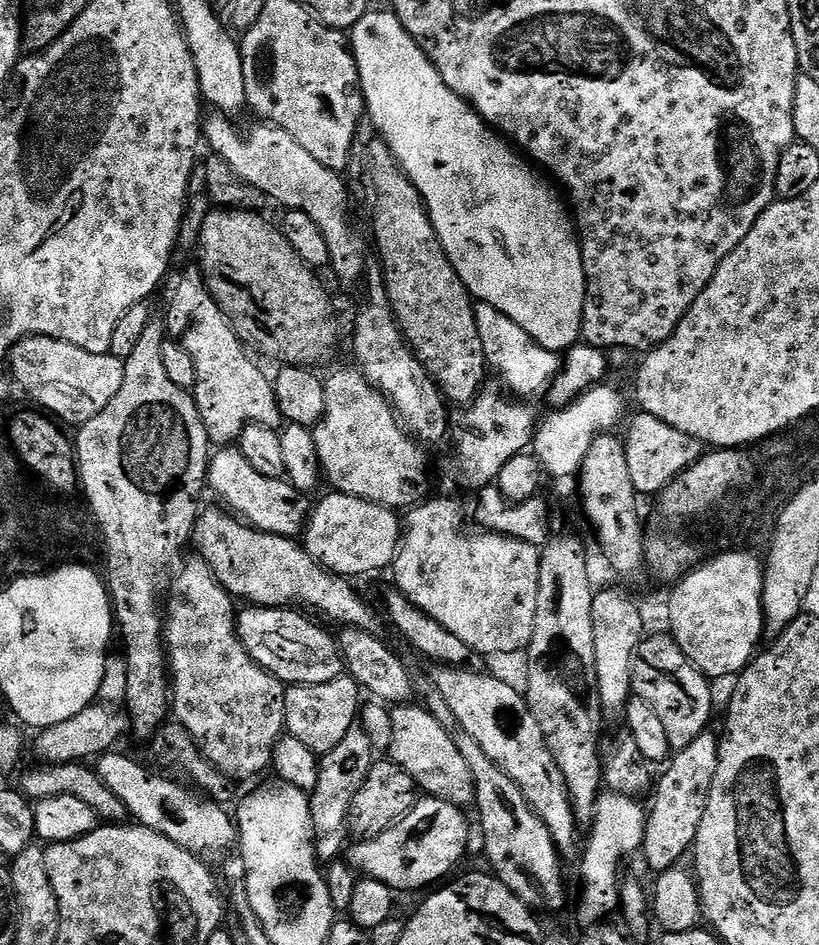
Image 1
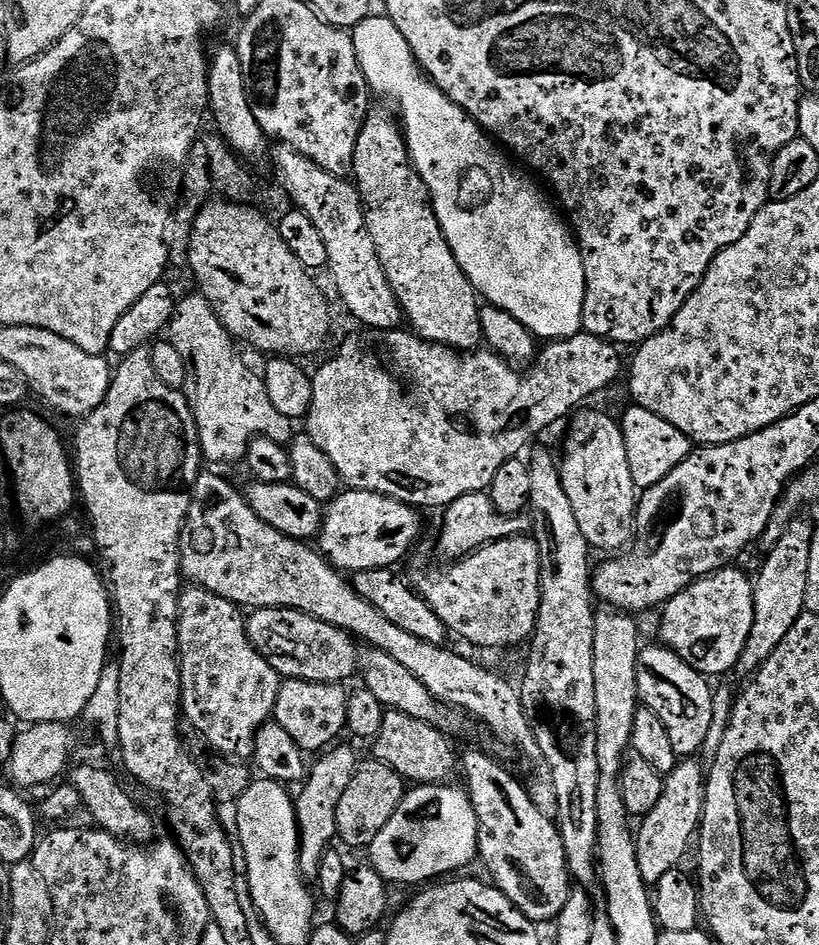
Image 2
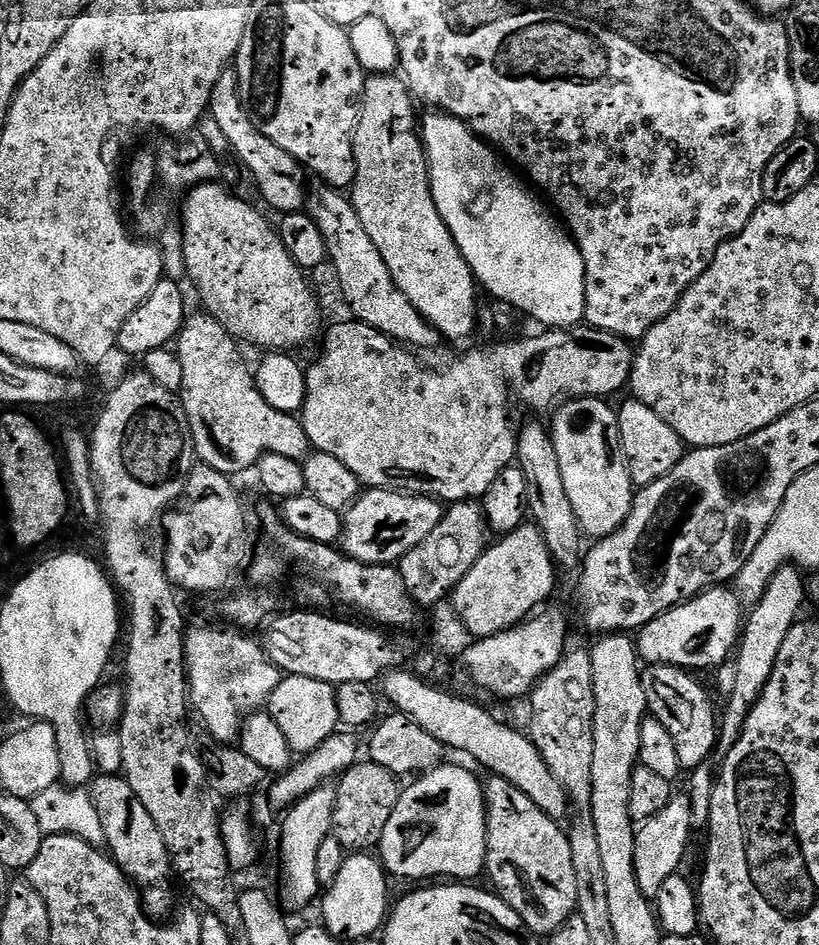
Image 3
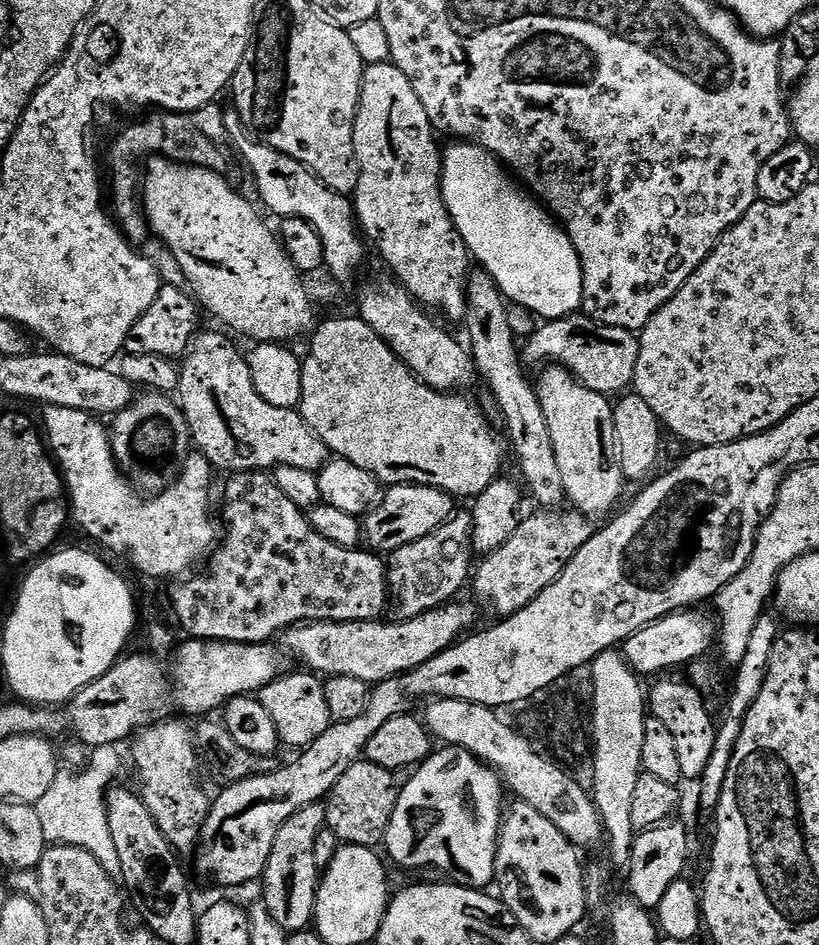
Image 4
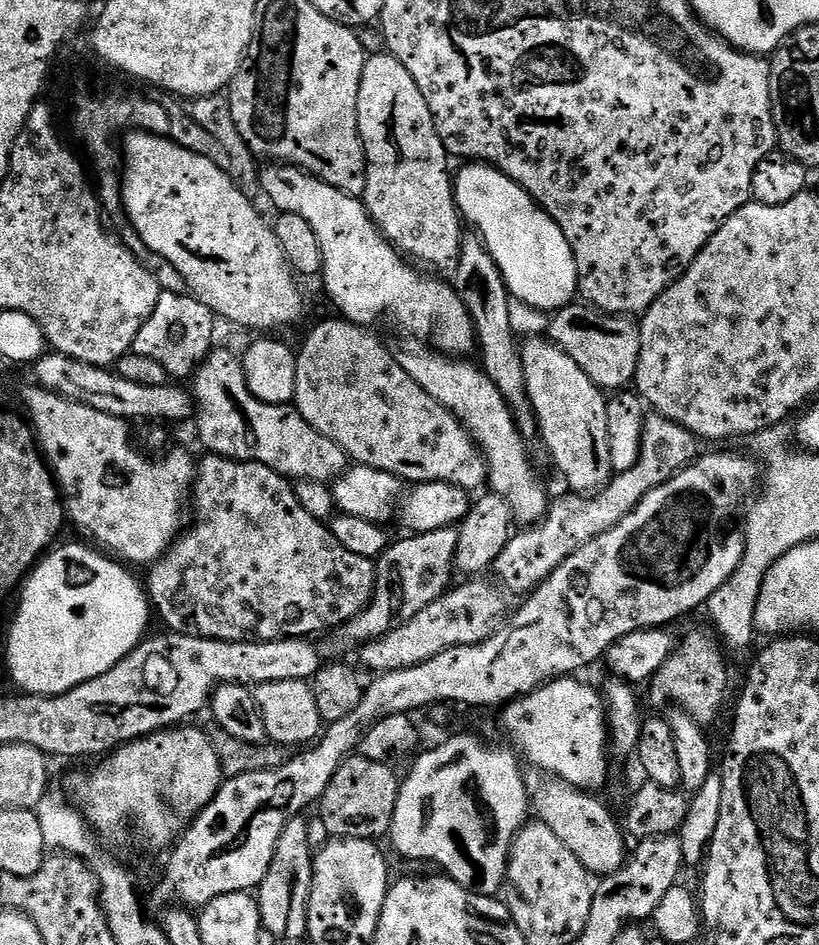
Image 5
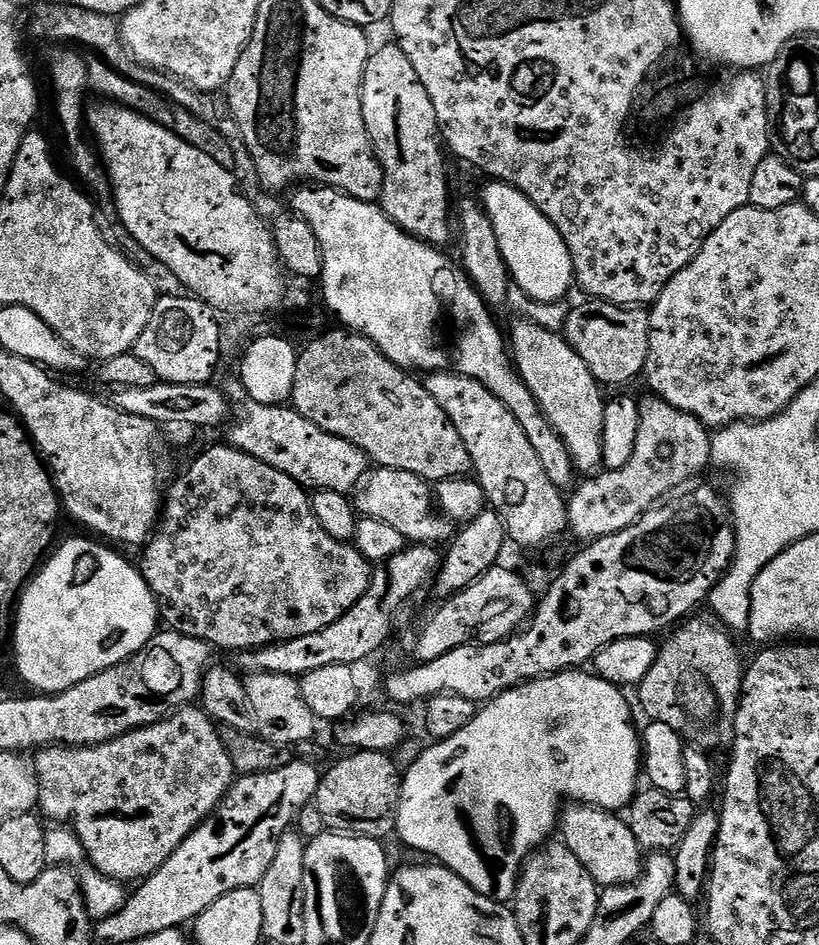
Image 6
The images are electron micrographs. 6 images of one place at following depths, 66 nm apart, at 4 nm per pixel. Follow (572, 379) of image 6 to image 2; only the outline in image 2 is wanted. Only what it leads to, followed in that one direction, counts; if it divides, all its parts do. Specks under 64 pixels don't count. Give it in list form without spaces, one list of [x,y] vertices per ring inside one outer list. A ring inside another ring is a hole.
[[[580,410],[571,417],[572,429],[568,432],[568,445],[564,448],[564,460],[562,456],[562,463],[560,464],[560,473],[562,474],[562,486],[566,486],[566,494],[570,498],[570,506],[574,510],[574,519],[578,521],[578,527],[582,530],[582,534],[586,537],[589,549],[597,550],[601,548],[602,551],[608,552],[604,554],[616,554],[621,550],[627,549],[628,545],[634,539],[636,531],[636,505],[638,503],[638,489],[634,478],[630,478],[630,458],[626,458],[626,442],[624,435],[620,429],[619,423],[614,419],[611,420],[604,412],[584,412]]]

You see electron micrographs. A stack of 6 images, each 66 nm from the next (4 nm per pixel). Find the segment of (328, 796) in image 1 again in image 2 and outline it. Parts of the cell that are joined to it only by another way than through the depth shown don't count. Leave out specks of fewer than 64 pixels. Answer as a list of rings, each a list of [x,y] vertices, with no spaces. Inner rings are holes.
[[[336,746],[325,751],[319,757],[321,760],[317,764],[311,765],[310,771],[299,789],[299,791],[301,790],[300,796],[298,792],[295,797],[296,821],[300,827],[300,869],[305,880],[309,882],[317,879],[319,867],[322,866],[322,858],[333,847],[334,841],[337,839],[338,802],[342,802],[342,794],[346,794],[346,786],[350,786],[350,780],[354,778],[358,767],[355,750],[340,747]]]

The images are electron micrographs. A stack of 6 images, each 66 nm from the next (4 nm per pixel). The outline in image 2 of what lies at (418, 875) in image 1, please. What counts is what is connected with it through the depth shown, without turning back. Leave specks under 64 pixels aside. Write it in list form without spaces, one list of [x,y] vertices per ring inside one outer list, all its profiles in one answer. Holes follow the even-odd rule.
[[[445,782],[413,787],[398,806],[394,818],[386,822],[382,834],[374,838],[370,864],[389,885],[424,886],[437,878],[459,873],[456,872],[459,868],[477,859],[479,840],[475,806],[463,787],[451,788],[450,785]]]

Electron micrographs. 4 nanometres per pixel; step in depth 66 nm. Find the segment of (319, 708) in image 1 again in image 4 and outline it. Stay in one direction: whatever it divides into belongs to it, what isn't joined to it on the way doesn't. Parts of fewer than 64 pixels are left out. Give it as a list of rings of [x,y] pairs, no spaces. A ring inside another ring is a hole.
[[[293,670],[286,676],[280,676],[270,686],[266,686],[258,694],[262,706],[266,706],[266,714],[274,721],[274,730],[278,730],[281,745],[303,750],[314,743],[333,724],[330,706],[326,706],[326,690],[324,680],[308,670]]]

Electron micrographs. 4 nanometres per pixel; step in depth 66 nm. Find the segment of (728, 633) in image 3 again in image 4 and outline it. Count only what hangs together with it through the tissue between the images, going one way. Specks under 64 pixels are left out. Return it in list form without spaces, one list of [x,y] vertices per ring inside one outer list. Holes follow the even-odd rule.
[[[681,610],[673,612],[671,616],[664,616],[653,624],[647,624],[642,630],[638,630],[630,639],[625,640],[622,651],[628,664],[641,677],[655,677],[664,674],[667,668],[676,668],[679,664],[689,665],[699,661],[700,656],[708,652],[708,647],[713,647],[718,636],[718,624],[711,615],[700,612],[704,610]]]

